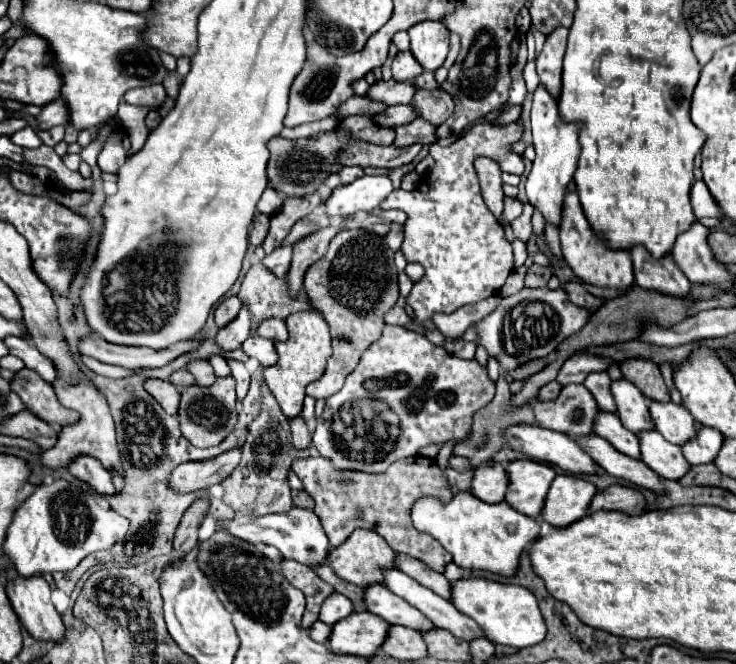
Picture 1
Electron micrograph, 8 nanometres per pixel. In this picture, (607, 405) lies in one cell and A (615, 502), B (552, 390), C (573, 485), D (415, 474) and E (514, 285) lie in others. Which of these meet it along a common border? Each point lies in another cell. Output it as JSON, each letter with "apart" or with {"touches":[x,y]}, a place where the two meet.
{"A":"apart","B":"apart","C":"apart","D":"apart","E":"apart"}

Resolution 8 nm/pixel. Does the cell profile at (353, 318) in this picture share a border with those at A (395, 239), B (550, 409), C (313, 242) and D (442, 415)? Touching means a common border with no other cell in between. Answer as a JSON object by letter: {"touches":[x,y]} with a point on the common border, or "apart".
{"A":{"touches":[387,245]},"B":"apart","C":{"touches":[323,255]},"D":{"touches":[358,363]}}

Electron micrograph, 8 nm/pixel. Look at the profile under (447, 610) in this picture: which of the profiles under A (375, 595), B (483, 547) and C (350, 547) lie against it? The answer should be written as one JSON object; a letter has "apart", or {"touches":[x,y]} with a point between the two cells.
{"A":{"touches":[410,605]},"B":"apart","C":{"touches":[385,571]}}

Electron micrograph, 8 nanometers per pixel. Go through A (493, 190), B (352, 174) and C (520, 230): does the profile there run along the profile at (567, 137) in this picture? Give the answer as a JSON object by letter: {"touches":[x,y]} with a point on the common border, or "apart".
{"A":"apart","B":"apart","C":{"touches":[533,206]}}

